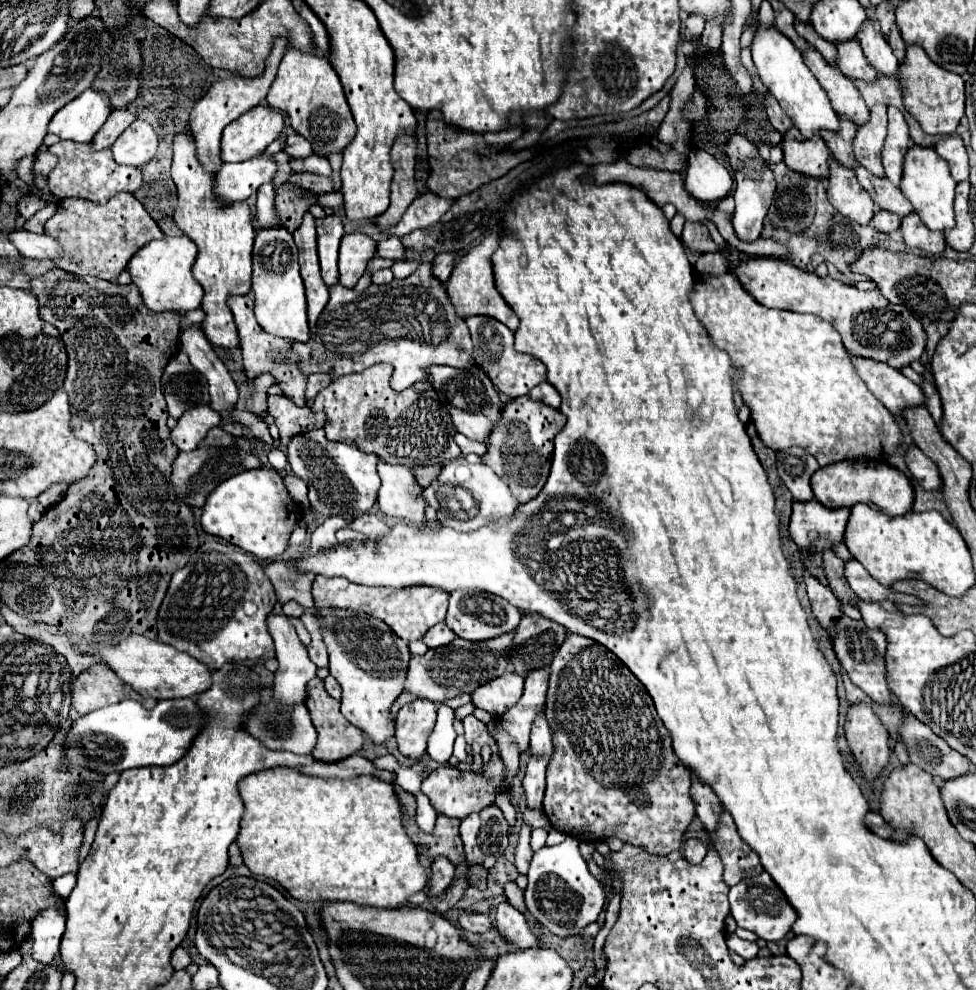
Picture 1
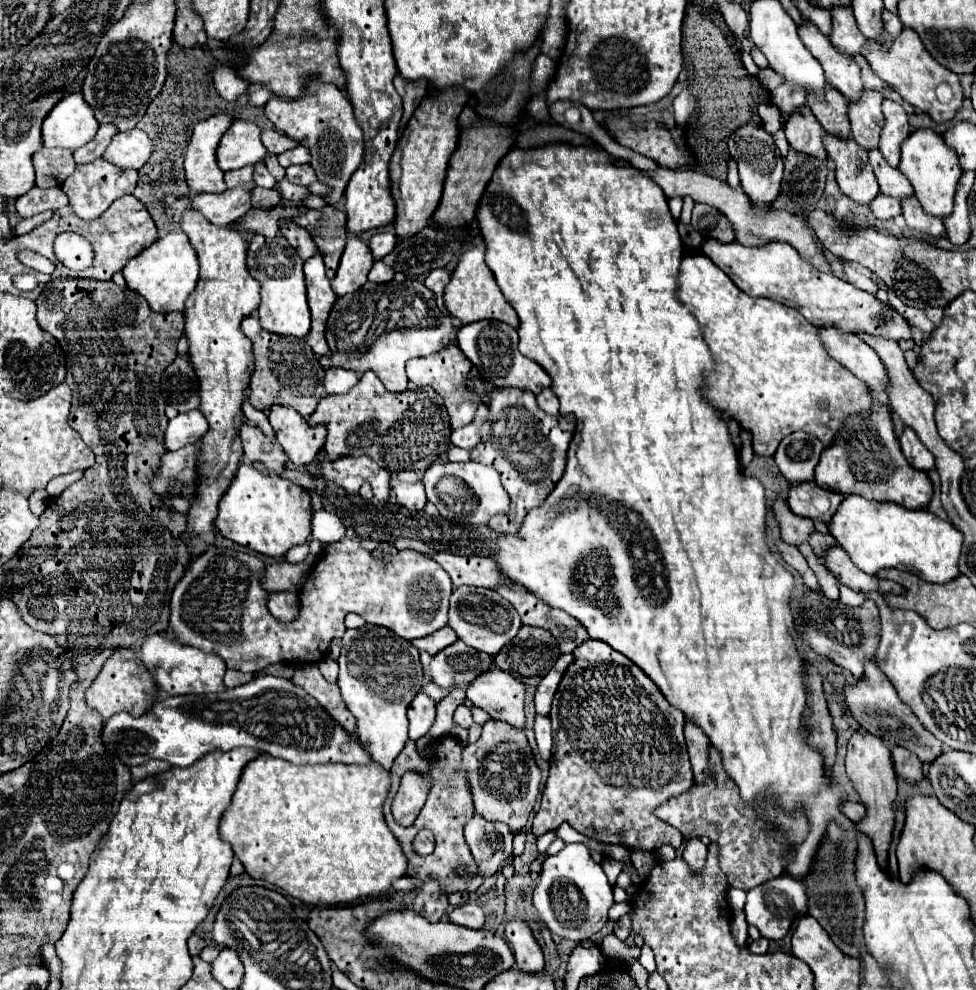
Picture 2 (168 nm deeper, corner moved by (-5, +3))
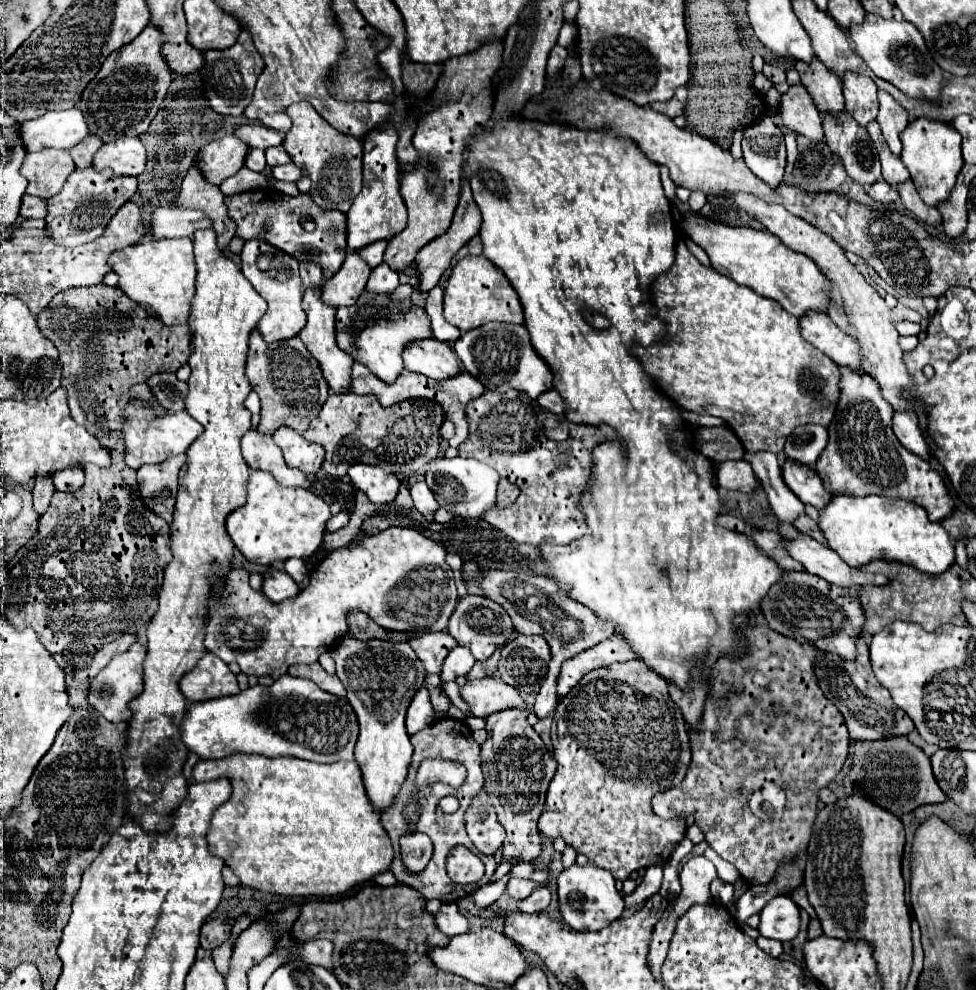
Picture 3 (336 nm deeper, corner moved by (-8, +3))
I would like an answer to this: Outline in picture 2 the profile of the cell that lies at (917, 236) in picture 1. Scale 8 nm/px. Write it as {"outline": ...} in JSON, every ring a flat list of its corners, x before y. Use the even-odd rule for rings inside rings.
{"outline":[[915,196,903,200,901,206,903,206,903,216,905,216,909,228,919,230,919,232,923,232,927,236,933,236,933,238,945,236,943,222,939,218,933,218,929,214,925,214,925,210,921,208,921,204,919,204,919,200]]}

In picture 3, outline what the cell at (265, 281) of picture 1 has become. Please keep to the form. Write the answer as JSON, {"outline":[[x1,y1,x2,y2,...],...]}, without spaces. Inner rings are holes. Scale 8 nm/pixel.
{"outline":[[248,240,240,254,240,268,254,290,268,302,268,310,256,326,262,338,266,338,266,342,278,342,298,336,298,332,306,324,306,314,302,310,302,280,298,274,298,262,262,240]]}

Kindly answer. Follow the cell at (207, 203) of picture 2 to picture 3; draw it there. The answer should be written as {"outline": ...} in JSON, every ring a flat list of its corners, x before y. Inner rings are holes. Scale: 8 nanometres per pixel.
{"outline":[[156,208,150,220,150,236,154,240,162,238,184,238,194,236,196,230,212,228,212,222,200,210,186,208]]}

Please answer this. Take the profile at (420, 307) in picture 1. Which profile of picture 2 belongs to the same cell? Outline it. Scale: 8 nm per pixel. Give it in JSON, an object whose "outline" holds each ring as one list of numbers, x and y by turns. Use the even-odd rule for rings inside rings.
{"outline":[[391,280,387,284,367,282,357,292,337,298,337,302,331,308,331,314,333,314,333,324,329,326,327,334,331,354,321,356,319,364,323,368,347,368,359,372,359,376,367,370,373,370,383,380,385,388,393,392,403,392,409,388,409,380,405,376,407,360,419,356,433,356,435,352,441,352,443,348,447,348,451,340,453,342,457,340,457,330,459,330,455,318,449,316,447,310,441,310,437,306,435,294,419,280,405,280,405,282]]}

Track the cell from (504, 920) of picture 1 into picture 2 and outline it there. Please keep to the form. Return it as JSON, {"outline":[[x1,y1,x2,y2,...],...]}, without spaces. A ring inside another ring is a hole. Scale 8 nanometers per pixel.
{"outline":[[515,916,505,926,505,940,509,942,515,964,523,972,541,972,543,970,543,952,539,942,533,936,533,930,529,928,529,922,525,918]]}

